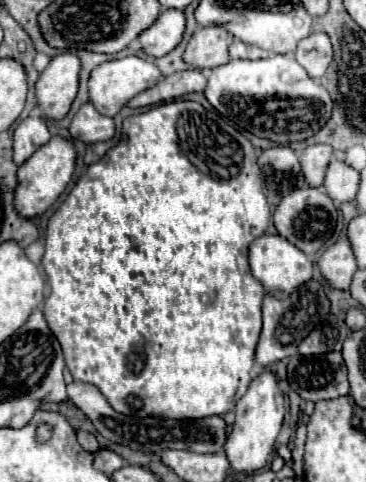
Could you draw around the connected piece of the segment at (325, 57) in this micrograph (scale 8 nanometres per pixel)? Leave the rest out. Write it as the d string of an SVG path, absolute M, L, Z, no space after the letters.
M315 32L303 38L295 50L295 58L311 78L323 78L333 62L333 44L329 34Z

